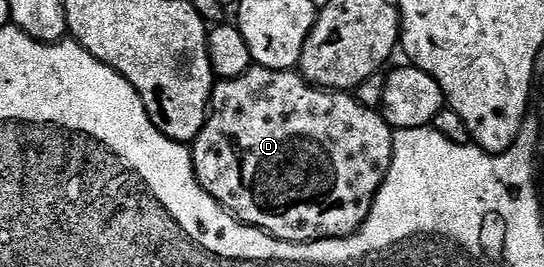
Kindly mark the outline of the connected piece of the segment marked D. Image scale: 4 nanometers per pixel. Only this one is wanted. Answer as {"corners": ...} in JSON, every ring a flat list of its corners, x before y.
{"corners":[[253,64,242,75,220,79,213,84,212,99,208,102,208,117,204,120,202,131,191,142,192,170,200,180,200,186,224,206,237,221,262,229,265,233,276,237,279,241,325,241,335,237,348,237,357,233,364,226,370,215,374,199,384,182,384,176,392,162,392,139,394,130,386,123,383,112,362,107,355,96,348,91,329,91,315,85,309,85,299,72,289,70,270,70,264,66]]}

